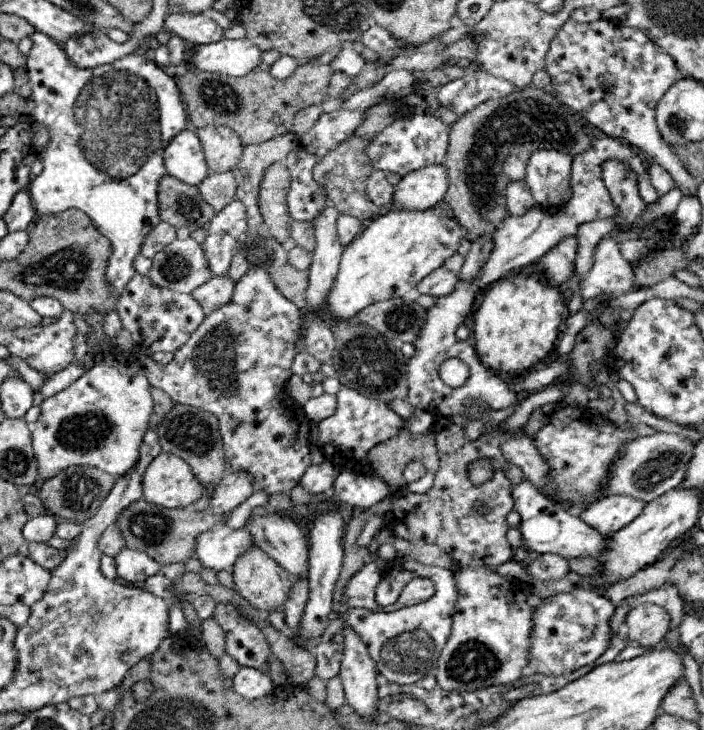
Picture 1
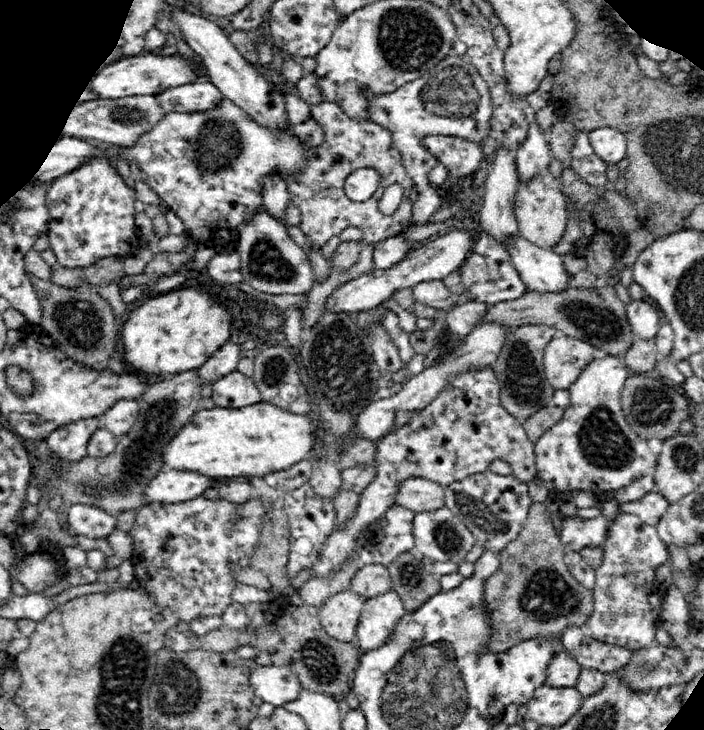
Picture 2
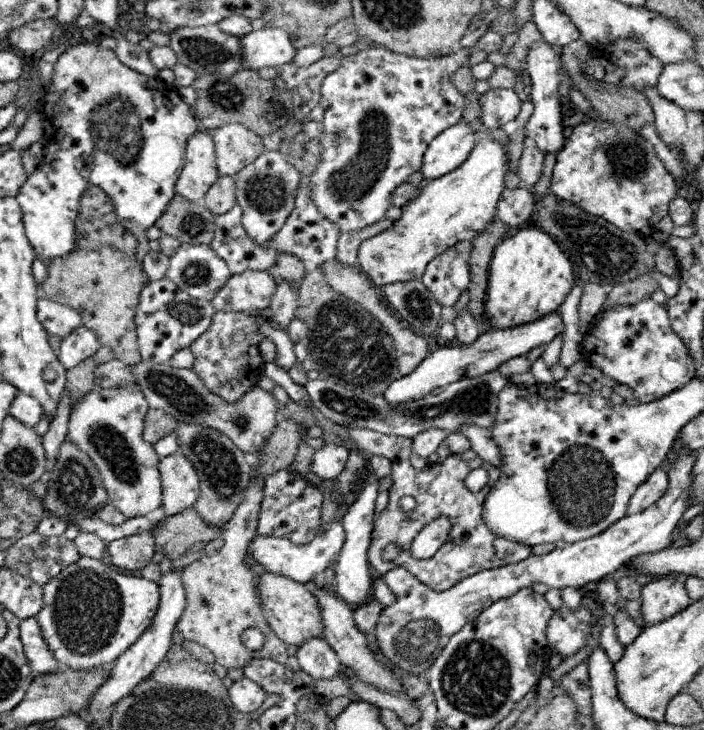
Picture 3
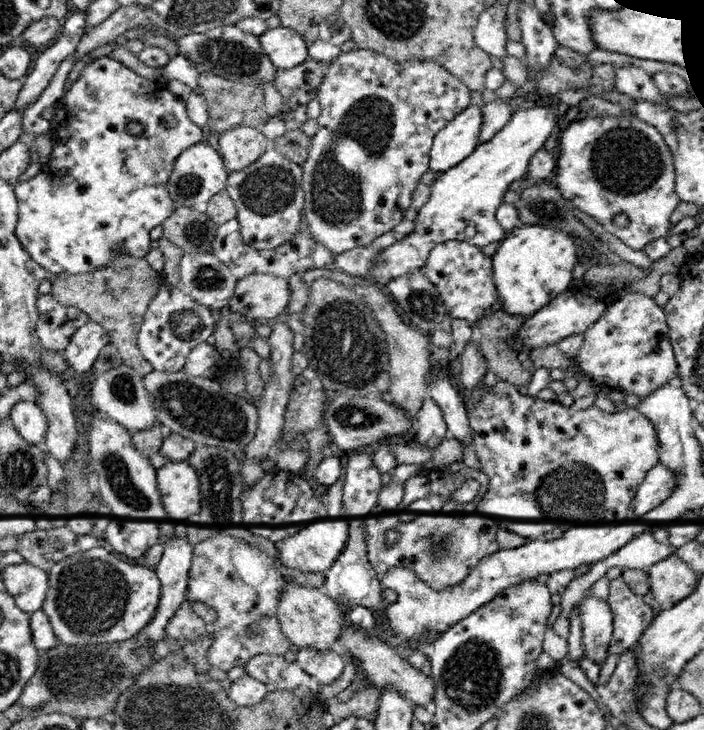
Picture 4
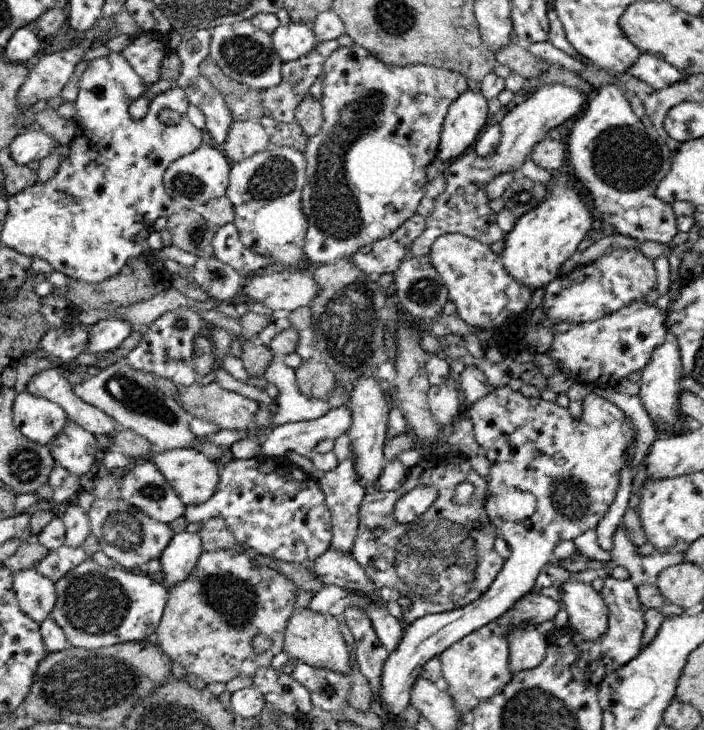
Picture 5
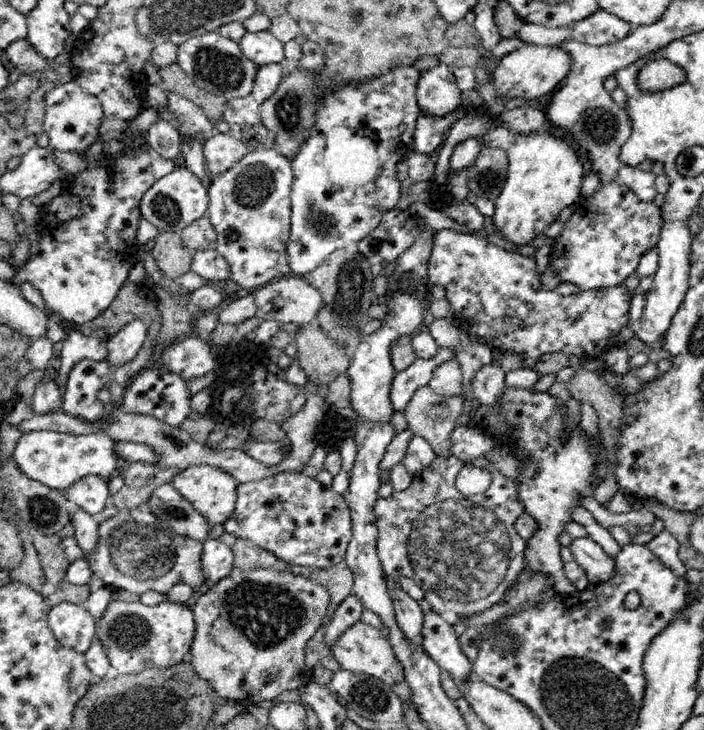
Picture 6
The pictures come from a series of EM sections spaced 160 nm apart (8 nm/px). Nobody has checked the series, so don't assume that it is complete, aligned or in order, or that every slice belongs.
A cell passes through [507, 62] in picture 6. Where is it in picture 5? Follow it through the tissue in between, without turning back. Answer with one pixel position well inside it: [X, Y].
[464, 208]

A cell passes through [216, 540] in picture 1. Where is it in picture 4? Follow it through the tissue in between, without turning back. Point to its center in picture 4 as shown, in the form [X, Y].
[314, 550]

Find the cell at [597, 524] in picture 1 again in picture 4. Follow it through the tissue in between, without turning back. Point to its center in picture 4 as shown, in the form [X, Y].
[660, 484]

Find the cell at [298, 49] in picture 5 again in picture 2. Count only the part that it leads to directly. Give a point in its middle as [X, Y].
[276, 684]

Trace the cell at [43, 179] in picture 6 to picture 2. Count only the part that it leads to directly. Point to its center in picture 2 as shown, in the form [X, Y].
[549, 704]

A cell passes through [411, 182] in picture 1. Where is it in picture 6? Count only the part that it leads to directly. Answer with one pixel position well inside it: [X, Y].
[439, 95]

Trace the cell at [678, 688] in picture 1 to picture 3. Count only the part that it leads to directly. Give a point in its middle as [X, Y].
[683, 710]

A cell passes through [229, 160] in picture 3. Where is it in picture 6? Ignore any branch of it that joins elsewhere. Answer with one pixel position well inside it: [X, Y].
[222, 151]

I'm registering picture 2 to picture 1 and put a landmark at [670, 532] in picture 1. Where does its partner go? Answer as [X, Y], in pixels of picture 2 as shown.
[171, 55]

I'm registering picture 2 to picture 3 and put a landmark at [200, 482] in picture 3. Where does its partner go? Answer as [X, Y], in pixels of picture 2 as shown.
[543, 346]

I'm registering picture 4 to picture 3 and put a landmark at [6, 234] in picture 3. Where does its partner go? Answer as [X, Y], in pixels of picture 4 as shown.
[6, 236]

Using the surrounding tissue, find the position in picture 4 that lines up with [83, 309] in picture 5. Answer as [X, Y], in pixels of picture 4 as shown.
[83, 311]

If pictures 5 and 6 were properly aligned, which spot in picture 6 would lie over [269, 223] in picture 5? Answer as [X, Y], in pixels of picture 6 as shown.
[253, 234]

